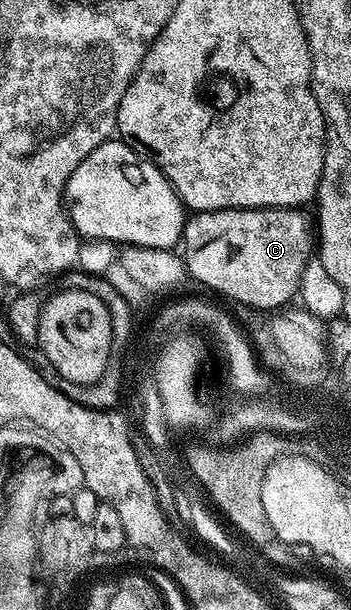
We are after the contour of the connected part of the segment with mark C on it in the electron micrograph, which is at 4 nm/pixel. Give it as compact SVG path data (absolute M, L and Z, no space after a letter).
M299 208L295 209L215 209L209 213L193 212L184 222L184 236L182 238L182 256L187 276L192 277L200 285L237 301L240 305L249 305L252 309L264 309L262 311L276 311L289 304L291 297L297 296L300 288L300 279L304 264L308 261L310 250L308 250L308 221L303 217Z

